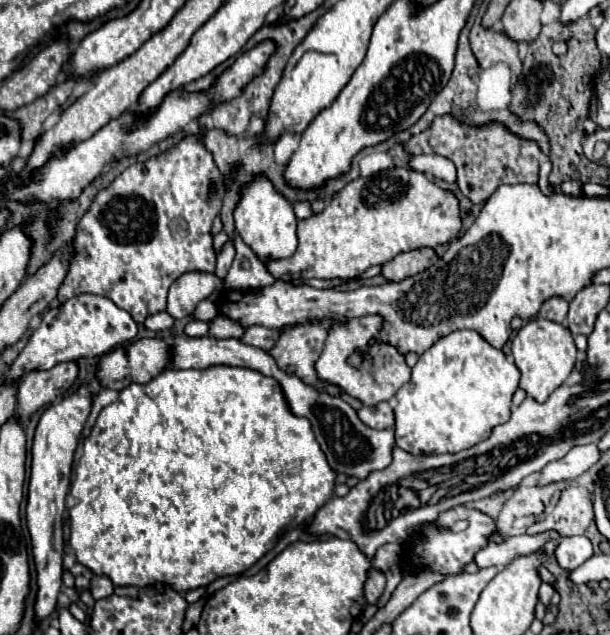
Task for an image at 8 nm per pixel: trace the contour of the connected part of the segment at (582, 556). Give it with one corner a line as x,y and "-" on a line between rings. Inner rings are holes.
585,535
579,537
563,537
559,541
559,547
555,551
557,563
563,569
577,569
579,565
583,565
589,557
593,555
593,547
591,541

